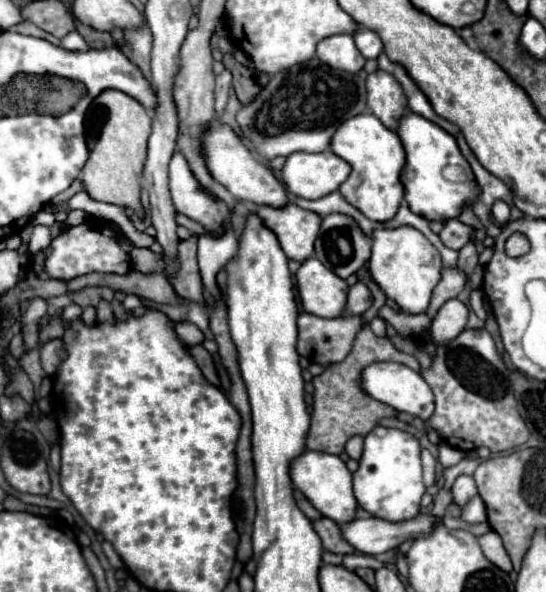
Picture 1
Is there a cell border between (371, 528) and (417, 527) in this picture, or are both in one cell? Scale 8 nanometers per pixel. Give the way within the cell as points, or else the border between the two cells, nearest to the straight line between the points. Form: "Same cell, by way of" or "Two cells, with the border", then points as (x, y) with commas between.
Same cell, by way of (394, 531)

